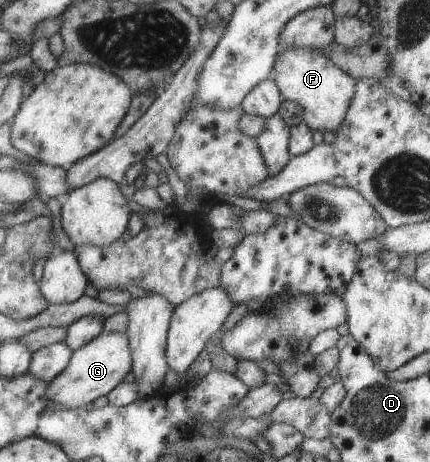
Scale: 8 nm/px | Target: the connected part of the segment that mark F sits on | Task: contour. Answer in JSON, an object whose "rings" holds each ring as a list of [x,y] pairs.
{"rings":[[[289,47],[280,50],[272,68],[272,80],[284,100],[294,101],[303,110],[303,122],[310,130],[334,133],[348,110],[355,91],[356,80],[336,68],[319,50]]]}

